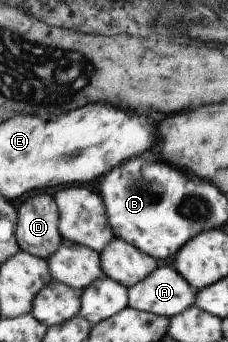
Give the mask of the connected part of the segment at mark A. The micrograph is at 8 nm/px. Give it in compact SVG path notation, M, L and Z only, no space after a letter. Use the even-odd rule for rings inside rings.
M158 266L145 280L128 288L129 306L138 311L174 317L195 305L196 291L174 269Z

